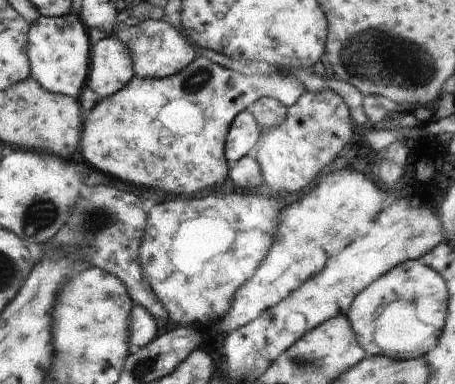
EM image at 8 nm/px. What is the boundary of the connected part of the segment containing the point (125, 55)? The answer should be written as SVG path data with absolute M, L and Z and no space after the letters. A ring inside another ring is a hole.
M108 36L93 43L90 82L87 87L101 98L120 91L134 76L132 55L116 36Z

